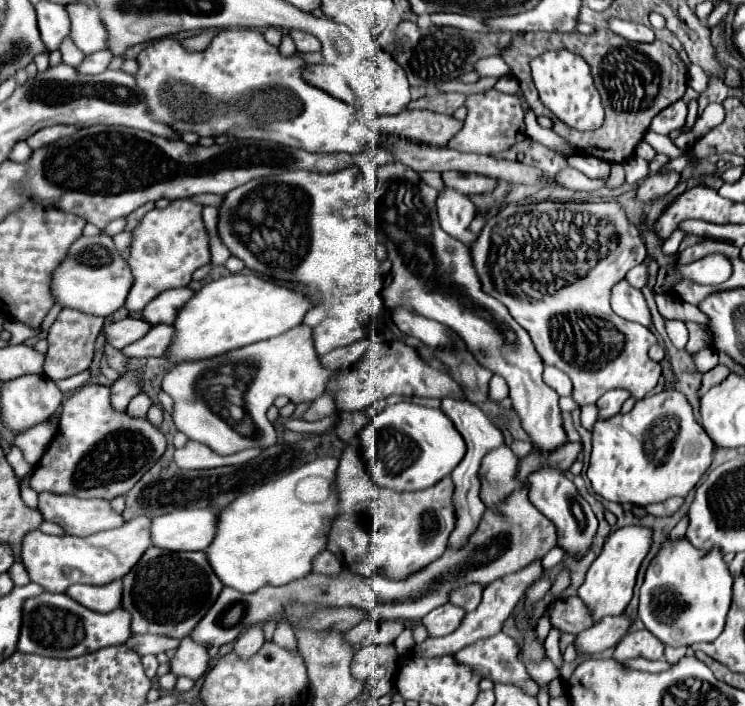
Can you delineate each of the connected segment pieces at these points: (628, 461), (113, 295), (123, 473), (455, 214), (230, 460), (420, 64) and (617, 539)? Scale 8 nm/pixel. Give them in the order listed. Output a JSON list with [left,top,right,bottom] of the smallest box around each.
[[588,388,714,506],[52,234,134,318],[30,384,166,500],[438,190,478,246],[174,440,262,470],[390,22,512,86],[578,526,652,622]]

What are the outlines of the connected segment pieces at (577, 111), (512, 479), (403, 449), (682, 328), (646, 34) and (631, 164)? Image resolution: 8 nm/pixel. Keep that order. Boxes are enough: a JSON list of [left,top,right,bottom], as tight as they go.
[[532,50,604,130],[480,444,522,506],[360,402,466,492],[666,320,688,350],[610,20,654,42],[622,158,648,186]]

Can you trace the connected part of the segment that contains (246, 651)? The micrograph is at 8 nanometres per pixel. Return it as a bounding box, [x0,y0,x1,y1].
[234,626,264,660]

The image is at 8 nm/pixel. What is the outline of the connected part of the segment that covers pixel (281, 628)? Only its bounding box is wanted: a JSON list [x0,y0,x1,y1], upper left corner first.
[274,618,298,650]

